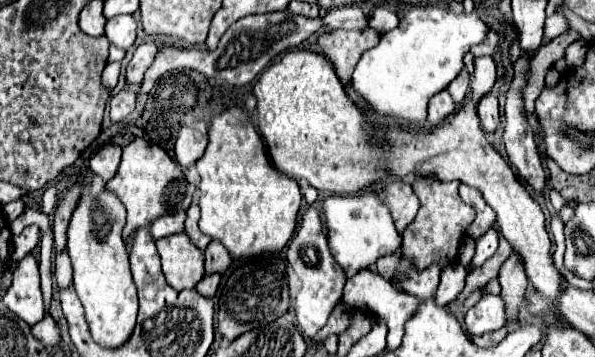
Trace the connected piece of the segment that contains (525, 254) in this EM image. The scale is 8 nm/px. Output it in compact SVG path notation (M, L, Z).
M294 49L294 51L288 51L278 63L274 63L274 65L270 65L268 69L264 69L264 73L256 79L256 83L254 83L254 97L256 97L256 113L258 113L258 129L260 129L260 135L266 139L266 145L268 145L268 153L270 153L270 157L272 157L272 163L274 163L274 167L278 169L278 171L282 171L282 173L286 173L286 175L290 175L290 177L294 177L294 179L306 179L312 187L316 187L316 189L322 189L322 191L330 191L330 193L336 193L336 195L340 195L340 193L356 193L356 191L360 191L360 189L366 189L368 185L372 185L372 183L376 183L378 179L384 179L384 175L396 175L396 177L404 177L404 175L408 175L408 173L416 173L416 175L436 175L438 179L442 179L442 181L452 181L452 179L456 179L456 181L462 181L462 183L466 183L466 185L472 185L472 187L478 187L480 189L480 193L484 195L484 201L496 211L496 225L500 227L500 233L502 233L502 237L512 245L512 249L514 249L514 253L518 253L520 255L520 259L522 259L522 263L524 263L524 267L526 267L526 277L528 277L528 281L532 283L532 287L534 287L534 291L538 293L538 295L542 295L542 297L546 297L546 301L550 301L550 303L558 303L558 299L562 297L562 291L566 291L566 277L558 271L558 267L554 265L554 259L552 259L552 253L550 253L550 235L548 235L548 231L546 231L546 219L544 219L544 213L542 213L542 209L540 209L540 205L538 205L538 201L526 191L526 187L518 181L518 177L514 175L514 171L510 169L510 165L502 159L502 155L486 141L486 137L484 137L484 131L480 129L480 121L478 121L478 115L476 115L476 101L480 101L490 89L492 89L492 85L494 85L494 81L496 81L496 65L494 65L494 61L492 61L492 57L476 57L476 61L474 61L474 65L476 65L476 71L474 71L474 81L472 81L472 99L470 101L466 101L460 109L458 109L458 113L456 115L452 115L452 117L448 117L440 127L436 127L432 133L414 133L414 131L406 131L406 129L402 129L402 131L396 131L396 129L388 129L388 131L384 131L382 127L372 127L370 123L366 123L364 121L364 117L362 117L362 113L358 111L358 107L348 99L348 95L346 95L346 91L344 91L344 87L342 87L342 83L338 81L338 77L336 77L336 73L334 73L334 69L332 69L332 65L322 57L322 55L318 55L318 53L312 53L312 51L304 51L304 49Z

